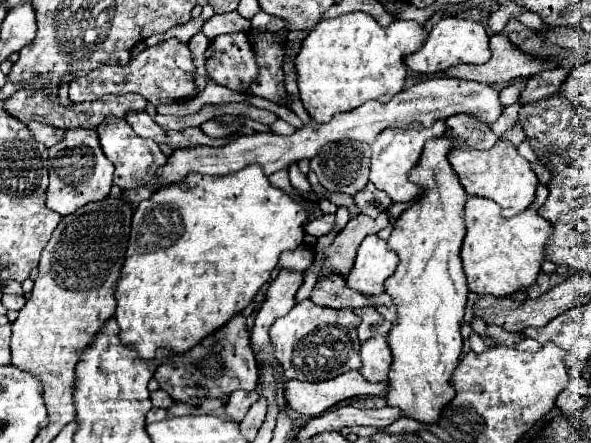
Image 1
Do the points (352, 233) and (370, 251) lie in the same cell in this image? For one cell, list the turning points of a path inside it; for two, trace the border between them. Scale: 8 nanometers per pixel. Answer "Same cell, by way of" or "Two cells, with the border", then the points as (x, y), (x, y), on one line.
Two cells, with the border (345, 278), (347, 277), (347, 274), (351, 271), (351, 268), (353, 267), (358, 249), (361, 247), (363, 240), (367, 236), (377, 235)

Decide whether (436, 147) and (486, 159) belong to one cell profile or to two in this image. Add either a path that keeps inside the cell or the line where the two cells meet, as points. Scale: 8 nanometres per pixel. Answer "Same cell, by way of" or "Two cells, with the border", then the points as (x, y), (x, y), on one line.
Two cells, with the border (456, 147), (449, 152), (447, 160), (449, 160), (451, 168), (456, 172), (459, 182), (461, 182), (468, 195)

